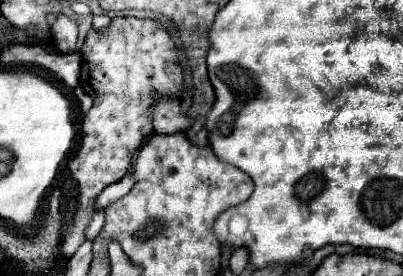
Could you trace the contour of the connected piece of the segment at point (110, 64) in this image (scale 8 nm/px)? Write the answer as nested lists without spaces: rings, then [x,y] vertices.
[[[114,17],[106,29],[88,31],[84,47],[82,47],[80,85],[94,99],[94,105],[82,121],[82,129],[84,129],[82,145],[68,165],[74,179],[78,181],[80,197],[78,197],[78,209],[76,209],[74,221],[70,225],[66,225],[62,231],[64,235],[58,245],[62,259],[70,259],[76,253],[76,249],[86,241],[84,229],[94,215],[94,199],[98,197],[98,193],[104,191],[108,185],[120,181],[130,171],[130,159],[132,159],[134,151],[144,143],[148,133],[154,131],[152,121],[150,121],[152,101],[162,95],[178,97],[184,89],[182,87],[182,67],[178,63],[178,51],[176,51],[174,41],[170,39],[168,31],[152,19],[136,19],[136,17]]]

